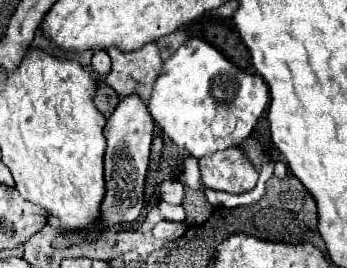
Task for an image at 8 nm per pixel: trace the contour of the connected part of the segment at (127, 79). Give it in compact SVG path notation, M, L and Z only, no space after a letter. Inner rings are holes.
M148 44L134 52L120 52L116 48L106 50L112 58L112 70L104 76L104 82L110 84L122 98L136 92L142 100L150 100L154 80L162 72L162 58L156 44Z

